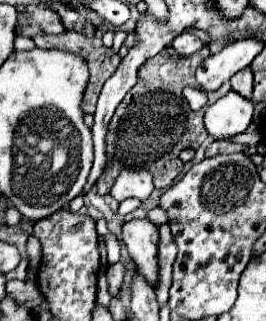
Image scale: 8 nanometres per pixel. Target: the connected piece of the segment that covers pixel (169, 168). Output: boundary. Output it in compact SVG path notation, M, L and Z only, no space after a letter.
M165 47L159 55L145 61L145 65L139 69L137 85L119 103L107 129L107 165L103 175L95 183L101 195L109 193L123 169L147 169L155 179L155 187L171 185L183 169L179 153L189 147L199 147L207 139L203 115L207 107L215 103L215 99L231 89L231 85L225 83L219 91L207 93L207 105L199 111L189 109L189 103L185 103L183 99L183 89L187 85L197 87L195 67L205 57L209 57L207 47L189 57L179 55L173 47Z

